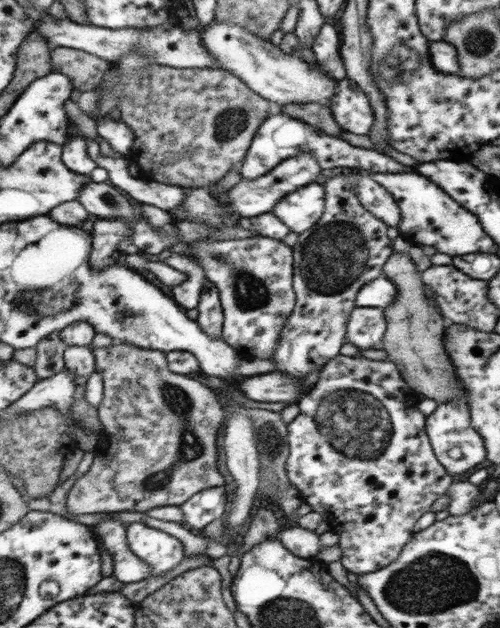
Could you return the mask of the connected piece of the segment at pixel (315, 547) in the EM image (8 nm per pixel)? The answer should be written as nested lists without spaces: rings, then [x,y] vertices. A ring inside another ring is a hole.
[[[301,524],[297,527],[281,530],[278,539],[283,546],[299,558],[313,558],[323,549],[319,535],[315,531],[303,528]]]

